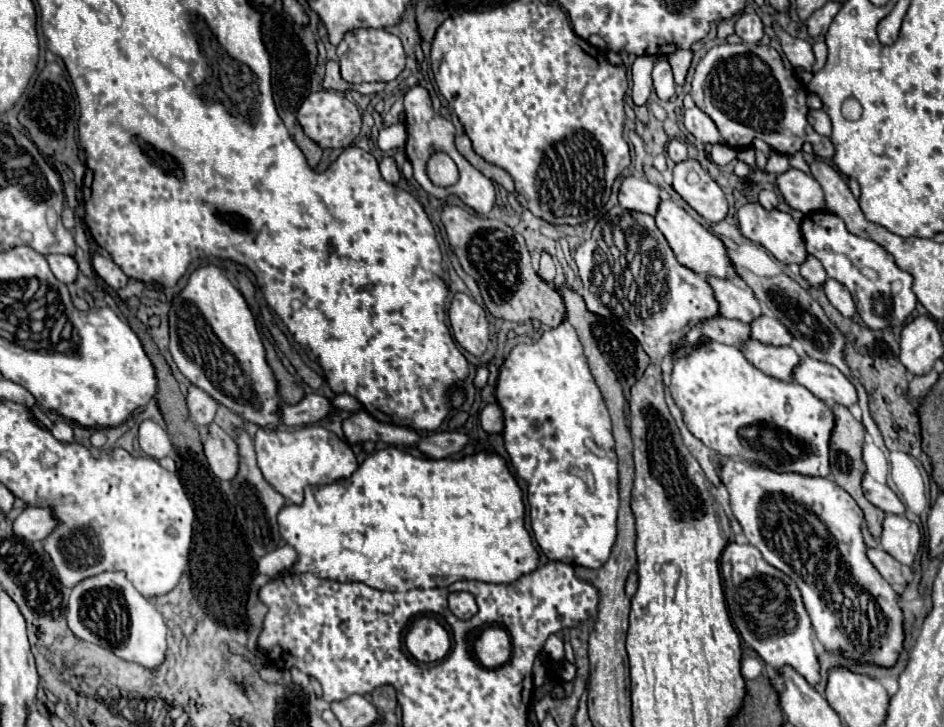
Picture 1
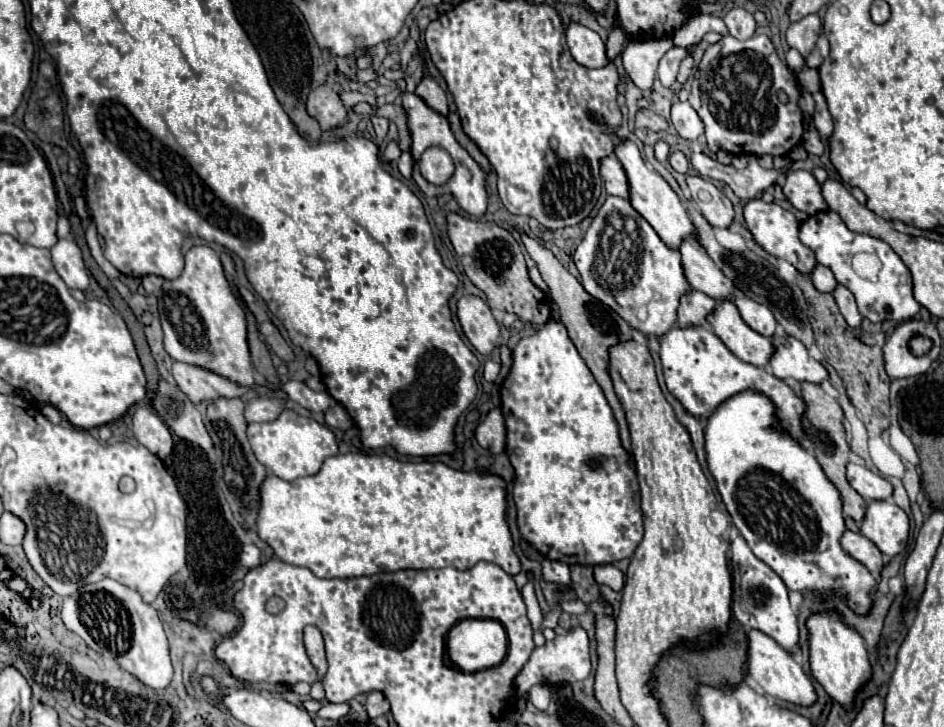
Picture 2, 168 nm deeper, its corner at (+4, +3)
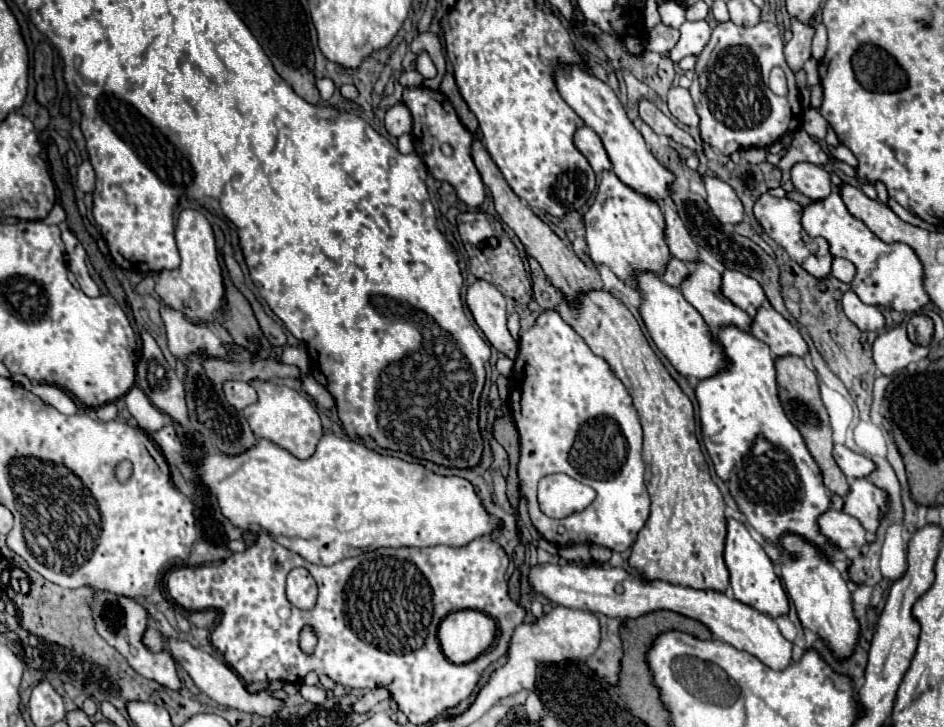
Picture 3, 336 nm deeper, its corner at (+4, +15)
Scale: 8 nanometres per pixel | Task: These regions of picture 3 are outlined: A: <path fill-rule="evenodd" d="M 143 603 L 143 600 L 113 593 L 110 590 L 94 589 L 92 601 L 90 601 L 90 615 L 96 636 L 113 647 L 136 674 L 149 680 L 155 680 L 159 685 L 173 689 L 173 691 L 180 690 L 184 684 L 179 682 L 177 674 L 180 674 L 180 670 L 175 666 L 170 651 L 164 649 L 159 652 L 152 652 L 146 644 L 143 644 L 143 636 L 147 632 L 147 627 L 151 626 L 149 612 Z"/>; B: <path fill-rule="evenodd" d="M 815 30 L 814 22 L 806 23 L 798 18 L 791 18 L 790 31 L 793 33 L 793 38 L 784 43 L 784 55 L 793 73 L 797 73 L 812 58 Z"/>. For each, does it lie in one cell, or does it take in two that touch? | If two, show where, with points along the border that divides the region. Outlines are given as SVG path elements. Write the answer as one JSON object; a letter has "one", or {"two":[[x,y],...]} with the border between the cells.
{"A":"one","B":"one"}

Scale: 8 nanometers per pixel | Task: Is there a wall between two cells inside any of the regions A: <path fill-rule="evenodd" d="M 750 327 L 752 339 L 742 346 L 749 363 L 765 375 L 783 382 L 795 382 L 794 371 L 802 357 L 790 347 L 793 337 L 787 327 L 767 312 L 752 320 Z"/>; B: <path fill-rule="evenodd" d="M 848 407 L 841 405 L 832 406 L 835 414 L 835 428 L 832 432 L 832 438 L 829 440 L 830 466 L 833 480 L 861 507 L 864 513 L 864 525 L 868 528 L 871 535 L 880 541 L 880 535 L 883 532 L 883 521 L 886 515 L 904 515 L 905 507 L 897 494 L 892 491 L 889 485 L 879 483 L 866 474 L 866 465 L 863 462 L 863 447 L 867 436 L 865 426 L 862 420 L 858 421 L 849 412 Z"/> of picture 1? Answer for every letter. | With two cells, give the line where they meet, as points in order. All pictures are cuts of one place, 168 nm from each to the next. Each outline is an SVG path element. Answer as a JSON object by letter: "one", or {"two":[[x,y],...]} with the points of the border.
{"A":{"two":[[752,338],[754,337],[761,342],[775,346],[789,346]]},"B":{"two":[[865,473],[861,479],[864,495],[886,514]]}}

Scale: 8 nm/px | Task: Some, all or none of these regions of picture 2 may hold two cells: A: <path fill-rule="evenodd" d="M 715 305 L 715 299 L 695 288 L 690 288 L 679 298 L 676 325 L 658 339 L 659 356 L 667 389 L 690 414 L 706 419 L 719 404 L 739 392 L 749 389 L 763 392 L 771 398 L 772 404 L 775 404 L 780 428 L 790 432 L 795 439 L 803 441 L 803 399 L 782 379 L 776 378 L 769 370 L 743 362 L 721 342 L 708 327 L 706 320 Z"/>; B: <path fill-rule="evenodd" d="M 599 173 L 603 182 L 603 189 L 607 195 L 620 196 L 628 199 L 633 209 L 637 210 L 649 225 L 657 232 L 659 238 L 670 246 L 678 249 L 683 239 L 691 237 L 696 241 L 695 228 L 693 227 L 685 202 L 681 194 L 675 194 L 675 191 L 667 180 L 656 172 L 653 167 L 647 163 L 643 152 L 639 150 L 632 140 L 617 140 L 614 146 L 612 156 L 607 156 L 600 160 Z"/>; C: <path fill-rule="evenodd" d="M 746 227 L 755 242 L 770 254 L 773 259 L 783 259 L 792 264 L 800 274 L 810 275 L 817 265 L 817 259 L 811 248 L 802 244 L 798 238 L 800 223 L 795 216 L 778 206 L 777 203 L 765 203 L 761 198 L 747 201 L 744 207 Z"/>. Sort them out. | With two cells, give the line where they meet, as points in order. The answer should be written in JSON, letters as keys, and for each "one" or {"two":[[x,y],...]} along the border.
{"A":{"two":[[676,325],[681,327],[689,325],[707,326]]},"B":{"two":[[613,155],[626,176],[628,198]]},"C":"one"}

